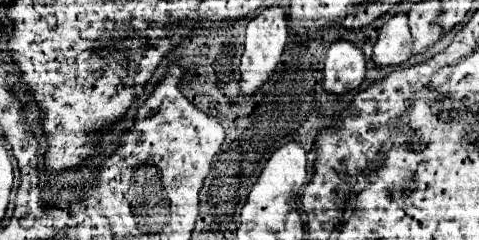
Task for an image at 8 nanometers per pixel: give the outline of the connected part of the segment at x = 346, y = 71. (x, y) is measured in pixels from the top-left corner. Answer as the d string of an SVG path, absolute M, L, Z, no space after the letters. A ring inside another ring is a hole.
M337 39L329 45L325 57L325 81L323 87L329 93L345 93L361 85L365 77L365 55L363 49L357 47L353 41Z

